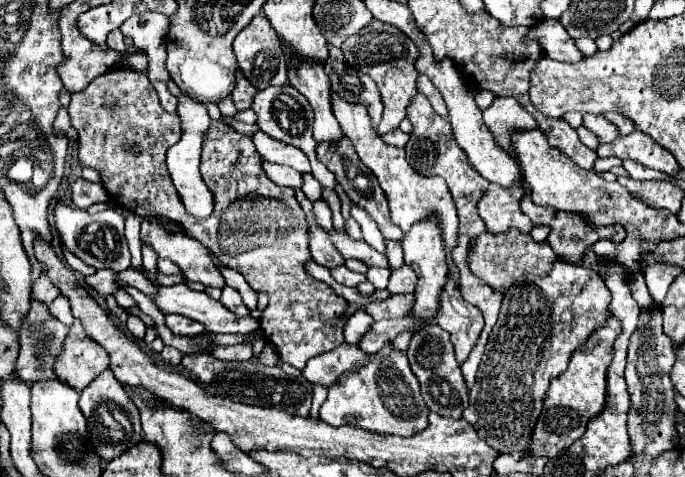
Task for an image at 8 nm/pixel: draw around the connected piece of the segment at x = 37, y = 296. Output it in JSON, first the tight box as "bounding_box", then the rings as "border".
{"bounding_box":[31,275,59,305],"border":[[[41,275],[41,279],[37,279],[33,283],[31,301],[39,301],[39,303],[49,305],[57,295],[59,295],[59,291],[55,291],[55,287],[51,287],[51,283],[47,283],[47,275]]]}

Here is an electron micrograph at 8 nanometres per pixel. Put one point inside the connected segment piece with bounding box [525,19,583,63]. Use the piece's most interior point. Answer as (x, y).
(554, 41)

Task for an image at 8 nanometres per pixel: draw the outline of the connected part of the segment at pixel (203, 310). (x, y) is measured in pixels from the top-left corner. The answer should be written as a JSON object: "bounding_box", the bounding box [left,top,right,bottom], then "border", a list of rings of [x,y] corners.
{"bounding_box":[153,283,259,333],"border":[[[177,283],[177,285],[171,285],[171,287],[157,287],[155,291],[155,297],[153,297],[153,303],[157,305],[157,309],[163,313],[163,315],[169,315],[169,313],[175,313],[175,315],[183,315],[183,317],[189,317],[193,321],[199,321],[205,325],[207,331],[211,333],[251,333],[253,329],[259,329],[259,321],[253,319],[253,317],[237,317],[233,315],[231,311],[227,311],[219,301],[211,299],[209,295],[205,293],[197,293],[197,291],[191,291],[185,283]]]}

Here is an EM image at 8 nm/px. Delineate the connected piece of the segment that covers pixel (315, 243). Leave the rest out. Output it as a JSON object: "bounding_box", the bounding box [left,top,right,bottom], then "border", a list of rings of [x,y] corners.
{"bounding_box":[297,191,343,267],"border":[[[303,191],[297,193],[297,201],[299,205],[303,207],[305,211],[305,217],[307,217],[307,227],[309,227],[309,251],[311,251],[311,257],[315,263],[323,265],[323,267],[339,267],[343,265],[343,257],[339,255],[339,251],[335,251],[335,247],[331,247],[331,241],[327,239],[327,235],[323,235],[323,231],[319,231],[317,223],[315,223],[315,217],[313,217],[313,211],[311,211],[311,201],[305,197]]]}

